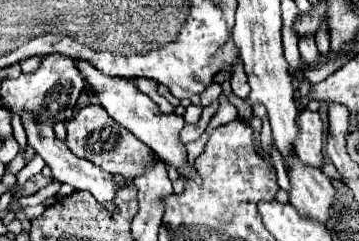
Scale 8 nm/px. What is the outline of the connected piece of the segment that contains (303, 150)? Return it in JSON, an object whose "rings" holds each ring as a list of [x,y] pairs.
{"rings":[[[303,110],[297,116],[297,126],[301,134],[297,134],[297,142],[293,146],[295,154],[301,158],[303,164],[319,168],[323,158],[323,122],[319,114]]]}

